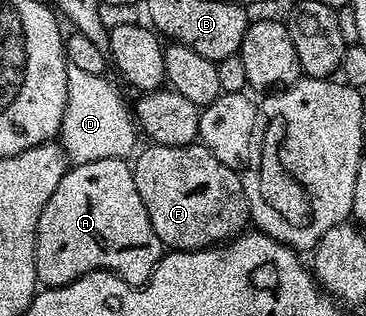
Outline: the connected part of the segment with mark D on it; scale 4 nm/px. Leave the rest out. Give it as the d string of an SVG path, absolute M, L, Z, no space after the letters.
M72 65L67 66L66 72L68 101L58 135L67 160L78 166L92 161L129 158L137 148L138 131L129 108L122 103L109 78L83 73Z

